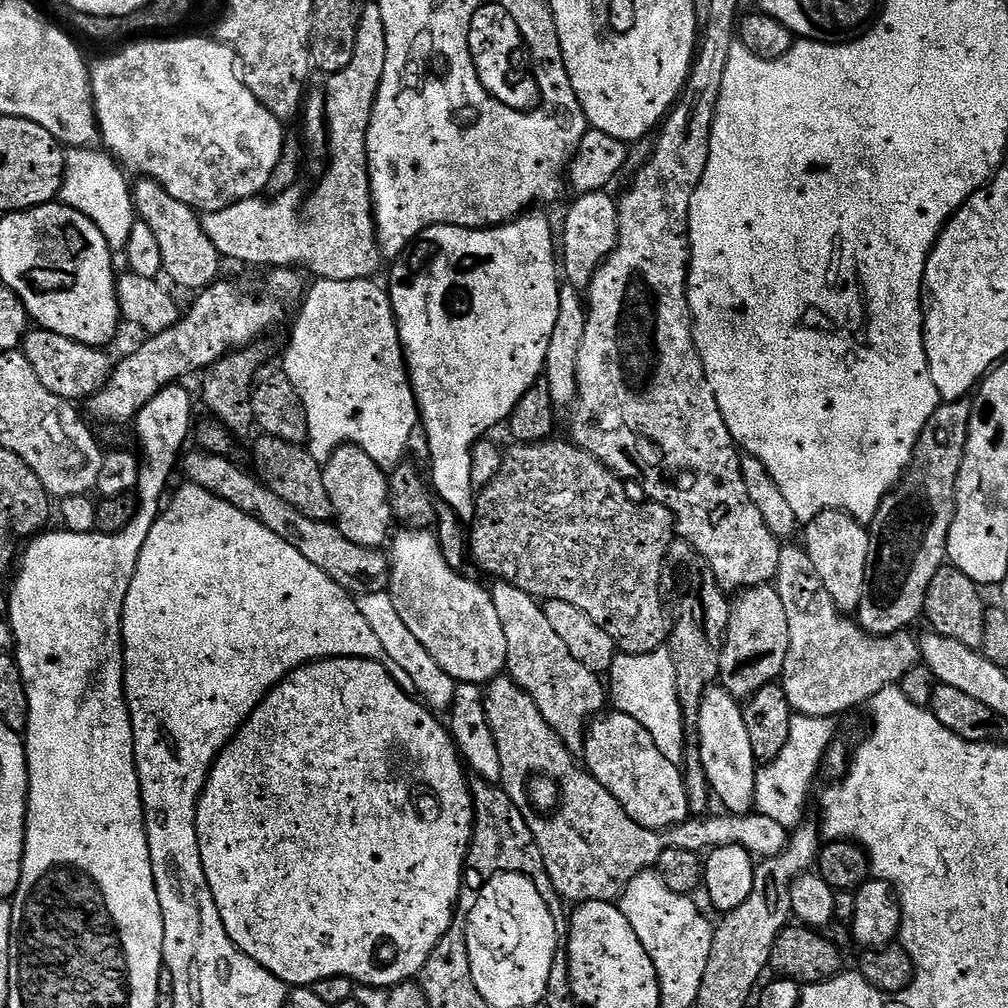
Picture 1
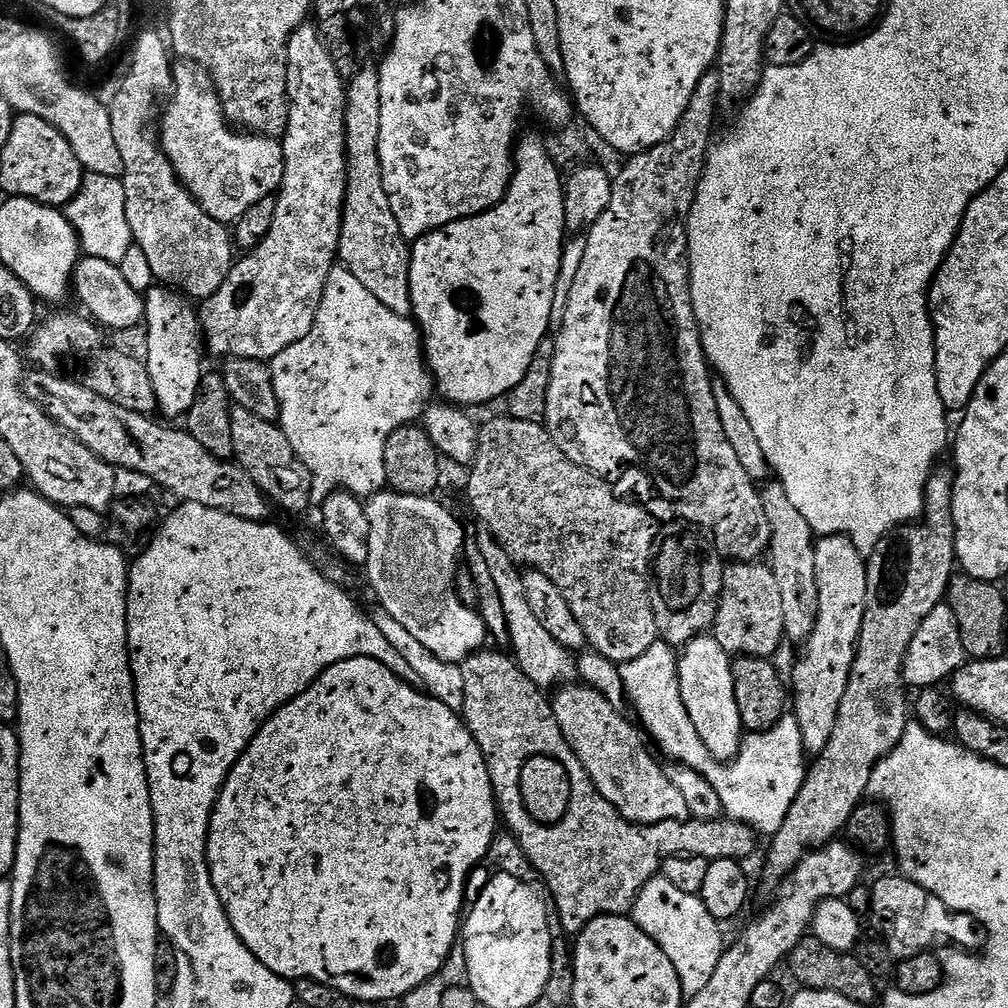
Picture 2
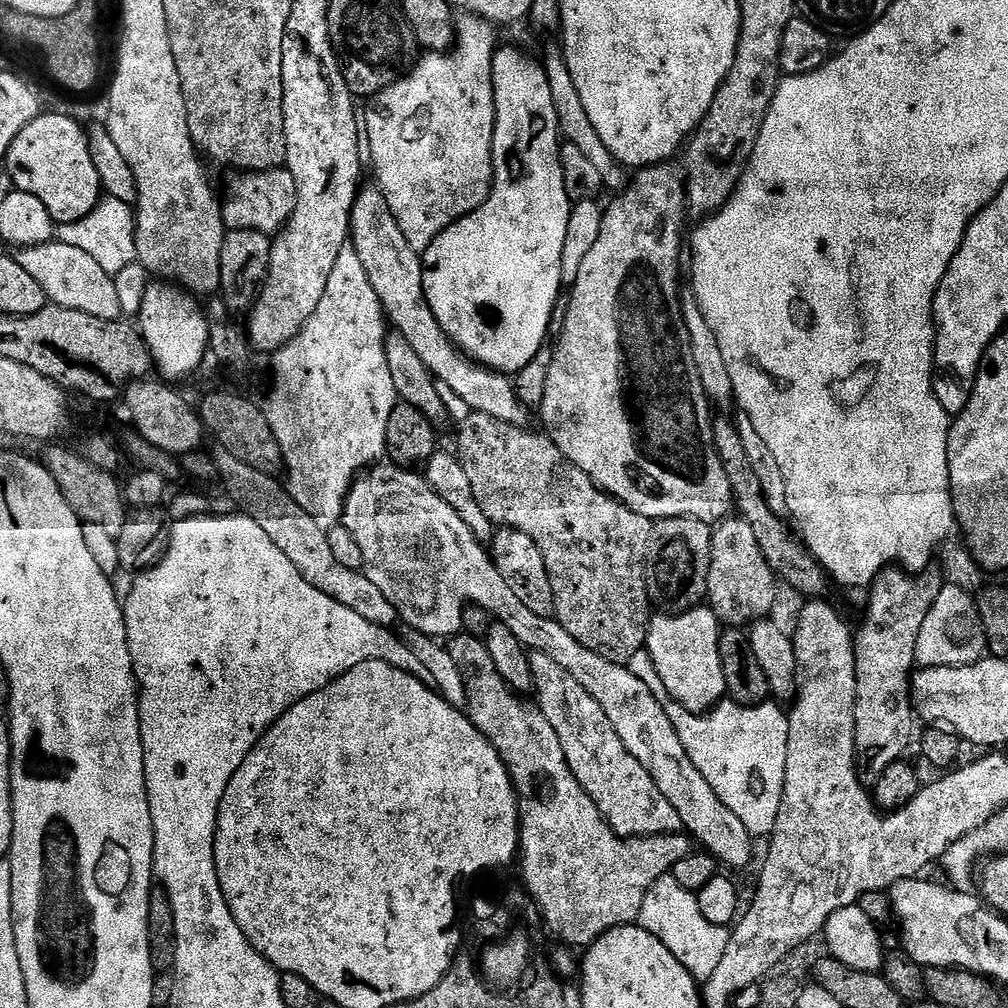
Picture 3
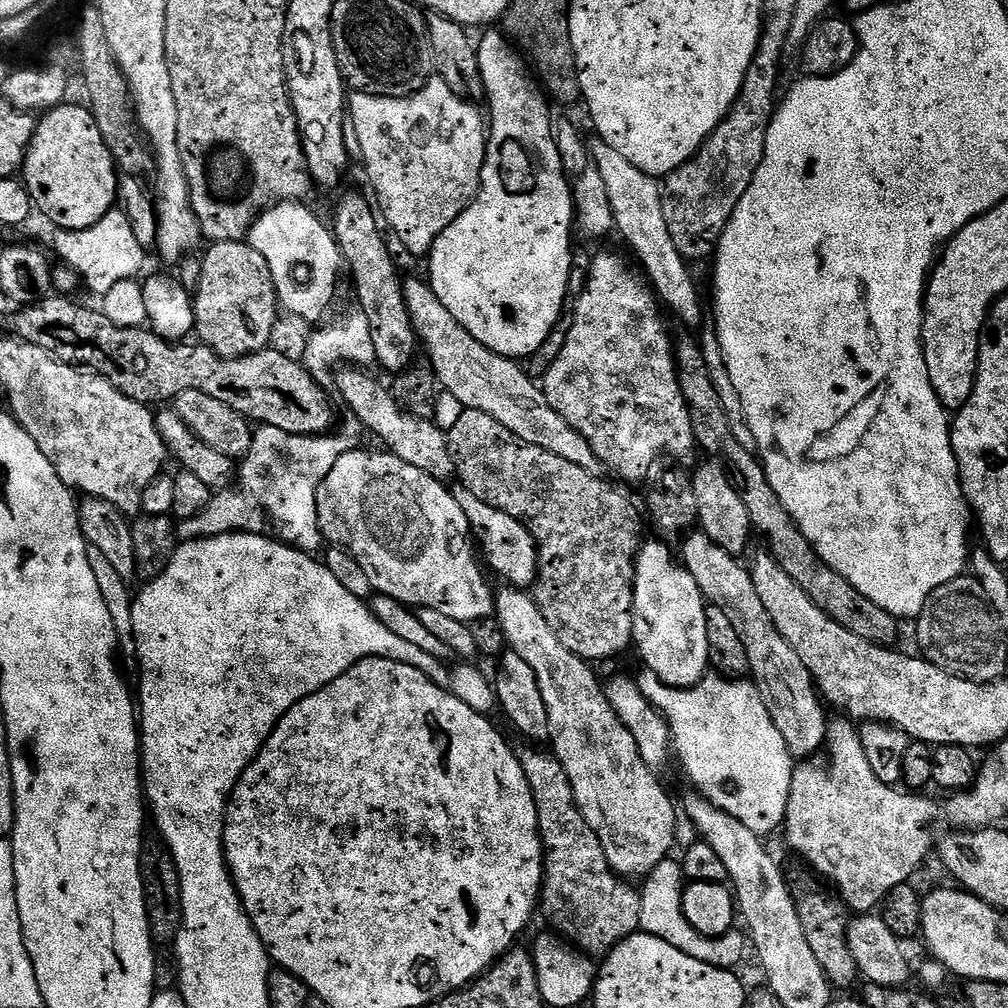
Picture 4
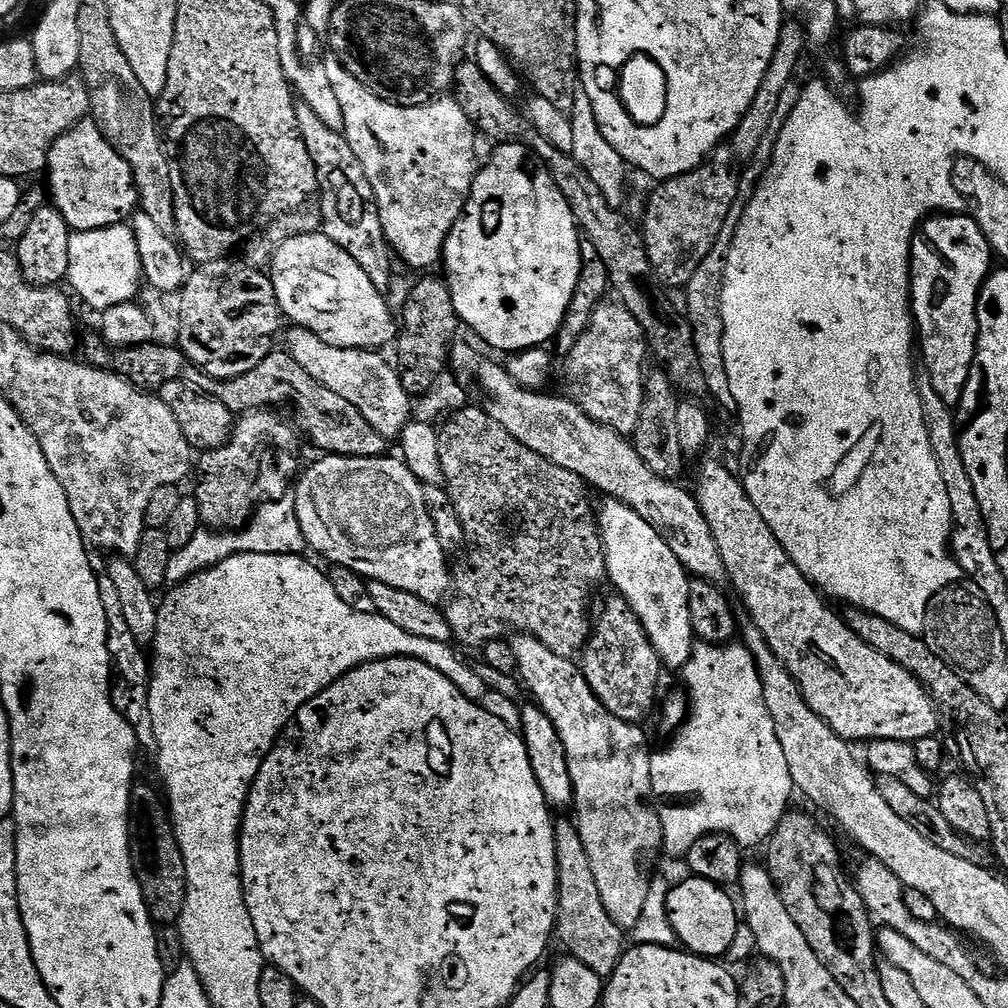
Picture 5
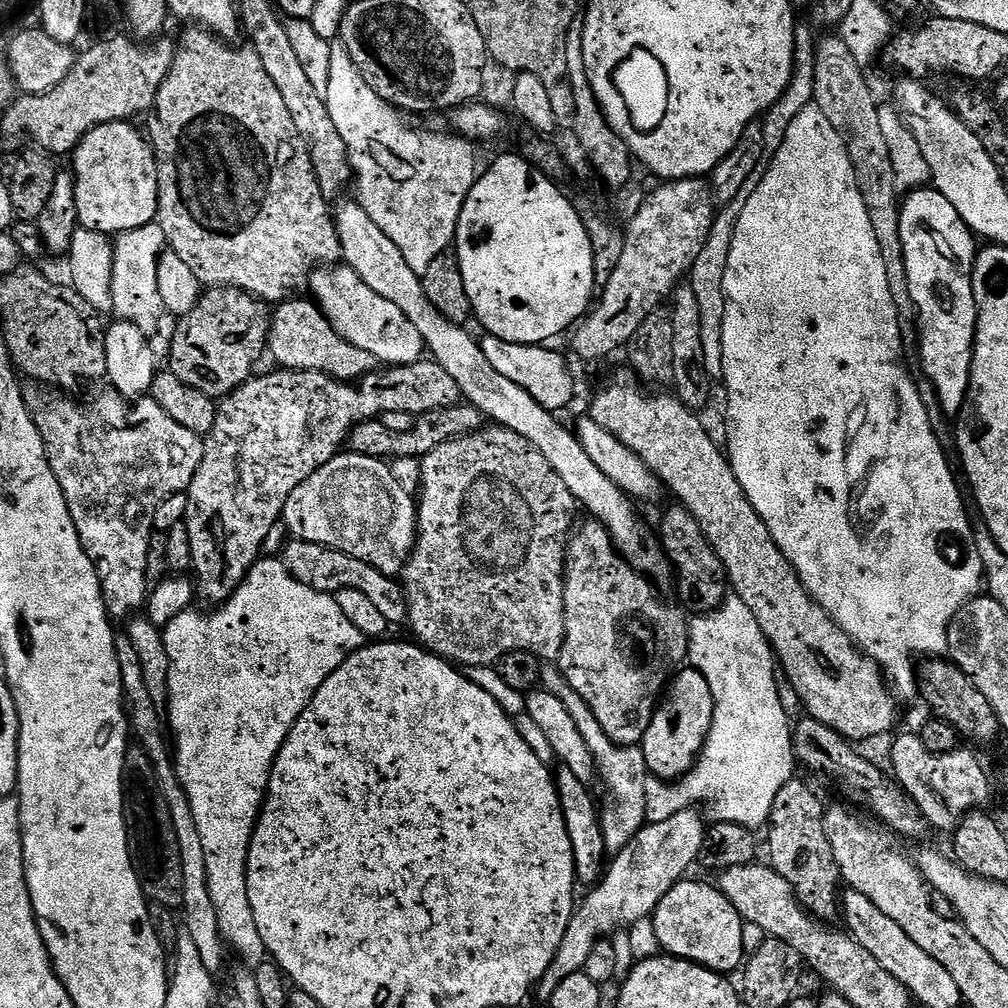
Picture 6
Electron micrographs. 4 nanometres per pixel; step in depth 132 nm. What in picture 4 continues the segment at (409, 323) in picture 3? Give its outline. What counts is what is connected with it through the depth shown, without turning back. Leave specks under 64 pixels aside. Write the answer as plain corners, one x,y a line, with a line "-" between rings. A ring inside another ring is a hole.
404,280
406,310
410,310
419,347
423,355
424,352
428,355
427,363
436,373
439,387
443,391
445,388
460,403
461,409
473,408
482,410
482,414
490,414
494,422
502,422
502,426
522,438
522,442
542,446
542,450
550,450
550,454
558,454
566,458
566,462
582,466
582,470
599,473
602,465
594,450
590,450
590,442
586,442
586,438
582,438
582,434
574,430
554,406
550,406
541,385
529,377
521,365
519,368
515,359
499,356
494,350
482,346
482,342
467,332
442,302
438,302
438,294
432,292
432,285
420,280

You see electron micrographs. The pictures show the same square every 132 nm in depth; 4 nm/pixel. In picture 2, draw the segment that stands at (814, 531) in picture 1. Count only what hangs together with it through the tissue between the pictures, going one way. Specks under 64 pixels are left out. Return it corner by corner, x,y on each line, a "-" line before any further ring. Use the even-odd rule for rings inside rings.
822,536
814,550
816,575
816,621
803,645
804,653
792,668
790,692
794,697
794,715
808,754
819,754
830,742
838,718
838,706
846,694
852,667
856,661
862,618
866,618
868,565
860,552
845,536

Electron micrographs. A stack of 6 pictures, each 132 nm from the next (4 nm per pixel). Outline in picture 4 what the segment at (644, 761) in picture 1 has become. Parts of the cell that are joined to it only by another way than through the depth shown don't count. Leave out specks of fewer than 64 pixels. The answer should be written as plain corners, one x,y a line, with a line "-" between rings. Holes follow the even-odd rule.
504,586
495,593
494,596
494,615
500,621
502,630
504,631
504,639
507,647
511,651
518,654
518,658
523,658
524,661
530,662
530,666
534,669
534,675
538,678
538,686
542,690
542,702
546,702
546,714
548,715
548,725
550,726
550,741
551,751
554,753
560,765
566,770
570,786
574,790
574,798
578,810
582,814
582,818
586,818
586,822
590,826
590,830
594,830
594,834
598,838
598,842
602,846
602,850
608,859
608,867
621,878
643,878
652,873
654,866
658,866
658,862
669,859
673,855
672,847
676,844
676,812
678,816
678,808
672,805
672,800
668,797
666,789
660,785
660,780
653,769
646,766
646,762
642,762
642,754
638,754
638,742
634,742
634,734
630,734
630,730
626,730
626,726
618,718
618,714
610,706
610,702
604,693
604,684
602,680
592,673
593,665
587,660
583,660
581,656
576,656
570,649
564,645
558,638
558,634
550,626
550,622
546,622
546,618
540,612
540,607
536,604
535,599
527,591
511,586

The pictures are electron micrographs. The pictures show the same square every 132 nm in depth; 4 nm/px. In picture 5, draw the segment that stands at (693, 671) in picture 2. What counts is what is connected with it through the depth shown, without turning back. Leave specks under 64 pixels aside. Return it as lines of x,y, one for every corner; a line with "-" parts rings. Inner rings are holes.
605,499
603,503
598,508
598,519
608,566
607,579
610,584
612,580
616,587
613,589
624,597
642,622
661,665
665,669
682,670
697,643
690,620
690,573
646,518
634,514
630,506
617,500

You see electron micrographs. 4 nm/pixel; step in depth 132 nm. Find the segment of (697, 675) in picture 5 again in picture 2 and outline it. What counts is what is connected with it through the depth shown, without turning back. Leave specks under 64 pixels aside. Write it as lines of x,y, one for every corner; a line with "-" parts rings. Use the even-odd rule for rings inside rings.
657,638
646,654
619,665
619,670
627,703
632,703
640,715
643,731
650,740
652,735
651,743
656,743
672,762
706,778
722,798
725,817
749,824
761,837
771,838
782,826
786,810
790,810
806,775
806,753
795,715
784,715
769,732
745,735
740,753
731,762
721,762
702,746
702,738
698,738
698,730
694,730
694,722
690,722
690,714
684,709
677,649

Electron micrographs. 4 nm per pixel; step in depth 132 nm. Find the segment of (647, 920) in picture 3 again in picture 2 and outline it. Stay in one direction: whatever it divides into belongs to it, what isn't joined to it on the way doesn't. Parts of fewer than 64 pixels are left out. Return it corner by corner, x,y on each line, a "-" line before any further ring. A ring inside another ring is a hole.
662,874
652,877
632,901
630,918
670,958
680,979
685,997
691,998
710,982
726,947
726,939
720,933
721,921
706,910
706,906
694,894
682,894

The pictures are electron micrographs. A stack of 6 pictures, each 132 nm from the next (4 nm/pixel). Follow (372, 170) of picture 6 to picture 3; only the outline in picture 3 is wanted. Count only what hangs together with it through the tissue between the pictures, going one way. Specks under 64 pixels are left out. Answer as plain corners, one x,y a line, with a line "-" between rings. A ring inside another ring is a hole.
461,15
456,22
454,47
446,52
421,55
407,74
386,91
371,97
369,104
372,105
365,116
363,113
366,152
372,155
375,183
384,192
386,202
390,202
398,230
402,230
412,249
421,254
432,245
434,238
438,238
438,234
442,234
442,230
478,210
492,189
492,139
496,125
492,63
498,47
496,32
497,25
489,20

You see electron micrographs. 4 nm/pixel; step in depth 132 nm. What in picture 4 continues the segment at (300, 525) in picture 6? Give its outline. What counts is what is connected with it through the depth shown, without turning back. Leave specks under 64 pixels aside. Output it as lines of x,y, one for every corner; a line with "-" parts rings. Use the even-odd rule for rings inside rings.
387,450
364,451
342,454
342,458
334,462
334,470
330,470
322,486
318,486
320,531
330,534
333,545
351,552
381,596
389,596
416,610
433,608
449,618
465,622
493,615
494,588
484,577
485,569
478,559
472,527
466,514
462,514
462,506
458,506
455,495
447,492
441,481
418,470
418,466
410,466
410,462
402,462
402,458

